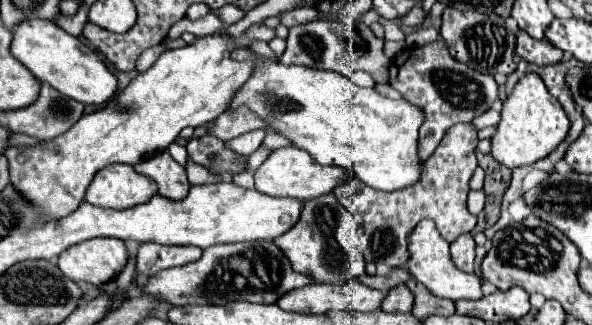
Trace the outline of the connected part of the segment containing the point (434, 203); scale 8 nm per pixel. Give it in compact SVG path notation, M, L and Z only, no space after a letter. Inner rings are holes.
M455 124L447 130L447 136L439 142L437 150L423 162L421 178L403 190L381 192L363 184L359 178L349 178L339 184L333 194L337 200L351 212L361 216L361 250L365 262L383 262L389 266L407 264L407 234L413 226L429 218L435 222L437 230L447 242L453 242L463 232L471 232L477 224L477 216L467 210L467 194L469 194L469 178L477 168L475 148L477 148L477 130L471 124ZM397 256L397 258L395 258Z

